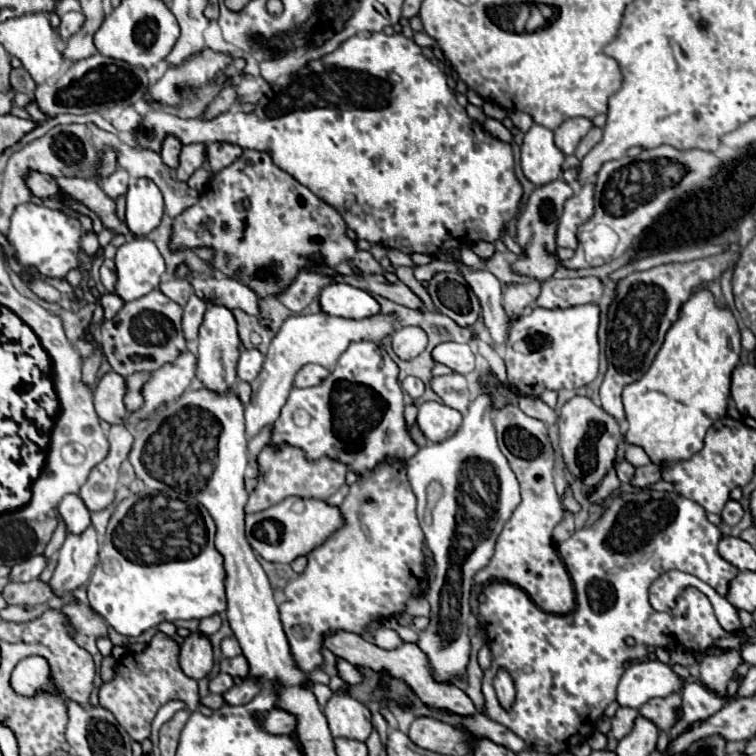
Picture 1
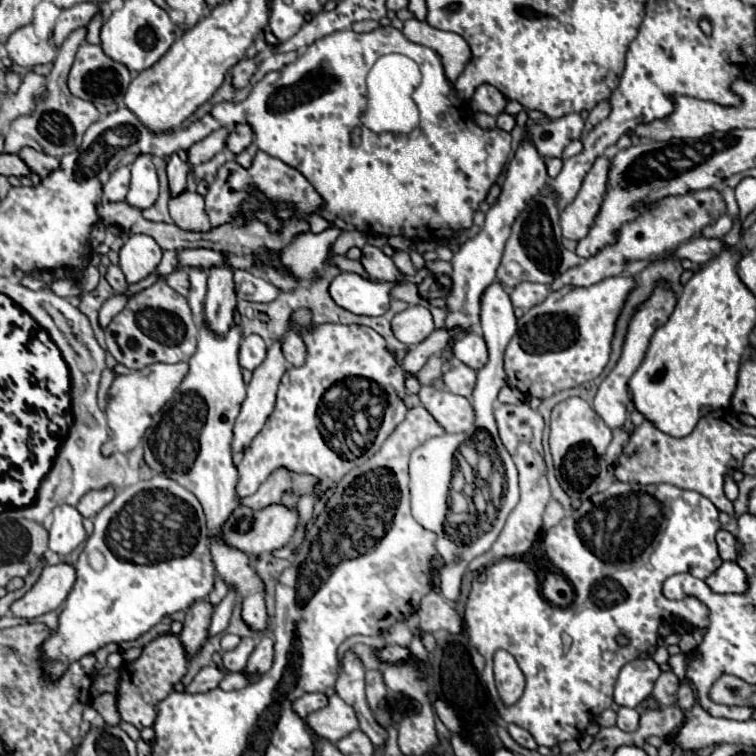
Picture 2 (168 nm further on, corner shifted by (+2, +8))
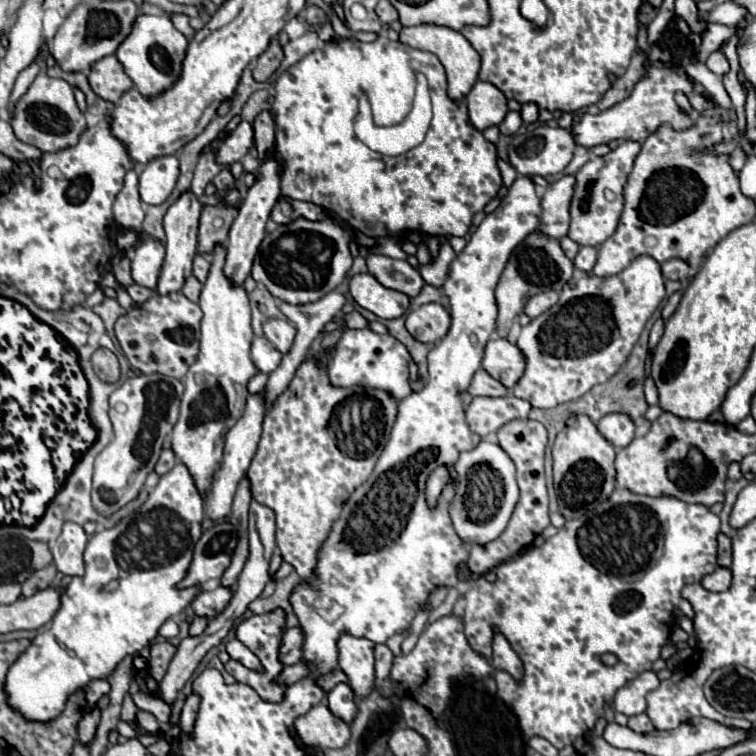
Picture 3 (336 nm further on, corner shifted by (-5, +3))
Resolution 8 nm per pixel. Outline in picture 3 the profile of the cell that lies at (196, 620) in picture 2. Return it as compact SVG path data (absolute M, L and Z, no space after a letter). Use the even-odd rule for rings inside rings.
M218 586L212 592L198 594L192 602L192 610L194 610L196 616L204 616L204 618L212 620L228 606L230 598L232 598L232 590L224 588L224 586Z

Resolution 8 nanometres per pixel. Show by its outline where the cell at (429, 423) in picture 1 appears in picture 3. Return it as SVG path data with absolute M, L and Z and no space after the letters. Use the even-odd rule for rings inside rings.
M514 394L502 398L472 398L466 406L466 424L476 436L488 436L496 432L506 422L518 418L526 418L532 410L532 404L516 398Z

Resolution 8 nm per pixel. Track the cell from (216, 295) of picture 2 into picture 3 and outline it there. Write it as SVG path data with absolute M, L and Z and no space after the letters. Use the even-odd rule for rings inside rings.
M268 158L262 162L260 170L258 170L258 180L252 188L248 188L248 194L244 196L244 204L238 208L238 216L230 228L228 240L224 244L226 250L226 258L224 258L224 276L228 276L228 280L232 280L232 284L244 284L244 280L250 276L250 268L254 262L254 256L258 252L258 246L262 242L262 238L266 236L266 222L270 218L270 210L276 204L276 200L280 198L280 162Z

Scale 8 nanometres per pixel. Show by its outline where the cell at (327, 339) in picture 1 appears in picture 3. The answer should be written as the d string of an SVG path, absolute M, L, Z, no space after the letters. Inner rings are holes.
M258 392L258 394L250 394L248 396L248 402L246 402L246 410L242 414L242 418L234 424L234 428L226 434L226 446L224 446L224 460L222 460L222 466L218 468L216 476L214 476L214 482L212 482L212 490L210 490L210 496L206 498L204 506L206 506L206 516L216 520L216 522L222 522L230 510L232 510L232 498L236 494L236 488L238 488L238 482L244 478L248 466L250 466L250 460L256 452L256 446L260 442L260 434L262 434L262 422L264 422L264 416L266 416L266 392Z

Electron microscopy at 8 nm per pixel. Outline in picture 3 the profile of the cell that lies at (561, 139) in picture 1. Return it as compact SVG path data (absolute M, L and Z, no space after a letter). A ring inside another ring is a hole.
M538 126L526 134L518 134L514 136L510 150L508 150L508 158L510 164L516 168L518 174L524 176L554 176L560 174L568 162L574 156L576 150L576 140L572 140L572 132L568 132L568 128L552 128L552 126Z

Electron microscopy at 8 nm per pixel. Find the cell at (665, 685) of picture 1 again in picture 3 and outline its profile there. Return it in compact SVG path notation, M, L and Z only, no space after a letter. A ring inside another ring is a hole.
M652 670L642 672L640 676L630 680L624 688L620 688L616 692L614 710L622 712L626 716L642 714L646 710L646 694L658 686L660 686L660 680L658 680L656 672L652 672Z

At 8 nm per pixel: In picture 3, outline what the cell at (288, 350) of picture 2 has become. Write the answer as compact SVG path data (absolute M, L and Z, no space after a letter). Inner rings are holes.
M266 320L264 322L264 336L272 342L276 350L288 354L292 348L292 340L296 338L296 328L288 320Z

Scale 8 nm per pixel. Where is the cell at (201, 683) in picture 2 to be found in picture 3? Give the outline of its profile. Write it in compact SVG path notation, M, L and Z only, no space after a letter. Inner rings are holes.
M190 694L184 702L184 708L182 708L182 714L180 714L180 730L190 734L192 732L192 722L196 718L196 712L198 712L198 704L200 704L200 696L196 694Z

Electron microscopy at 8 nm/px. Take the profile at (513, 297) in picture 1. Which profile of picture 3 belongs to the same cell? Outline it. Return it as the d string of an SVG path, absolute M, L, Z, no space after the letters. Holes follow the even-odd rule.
M556 290L540 292L540 294L536 294L536 296L532 296L532 298L528 300L528 304L524 306L524 312L526 312L530 318L536 318L536 316L540 316L542 312L546 312L548 308L552 308L556 302L558 302L558 292L556 292Z

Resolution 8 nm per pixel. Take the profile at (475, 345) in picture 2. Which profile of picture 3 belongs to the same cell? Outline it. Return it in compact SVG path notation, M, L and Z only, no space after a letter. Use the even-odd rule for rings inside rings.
M506 338L490 340L484 348L482 368L496 380L500 380L508 390L514 388L516 380L524 372L524 356L522 352L510 344Z

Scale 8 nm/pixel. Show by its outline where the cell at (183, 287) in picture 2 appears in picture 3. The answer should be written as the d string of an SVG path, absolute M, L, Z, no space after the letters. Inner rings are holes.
M190 276L190 278L184 282L182 294L184 294L188 300L192 300L192 302L198 302L200 290L202 290L202 284L200 284L200 282L198 282L194 276Z

